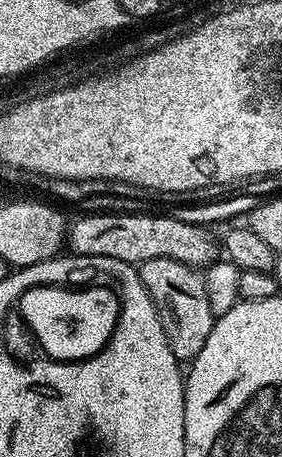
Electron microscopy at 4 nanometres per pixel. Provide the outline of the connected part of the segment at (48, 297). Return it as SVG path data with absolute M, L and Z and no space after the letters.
M89 275L79 285L67 285L64 277L26 285L23 307L23 332L33 349L49 349L45 359L83 359L91 361L91 353L115 347L120 328L120 317L115 299L107 291L99 291L95 275Z

